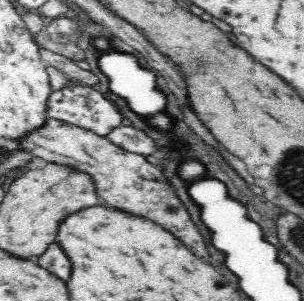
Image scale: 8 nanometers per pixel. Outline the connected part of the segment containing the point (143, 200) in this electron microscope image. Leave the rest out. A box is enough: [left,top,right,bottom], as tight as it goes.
[20,117,210,257]

